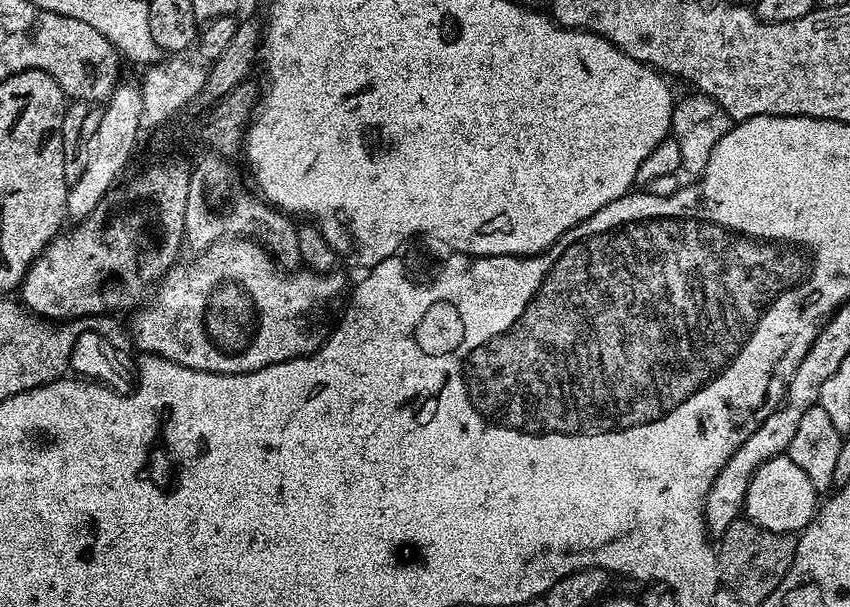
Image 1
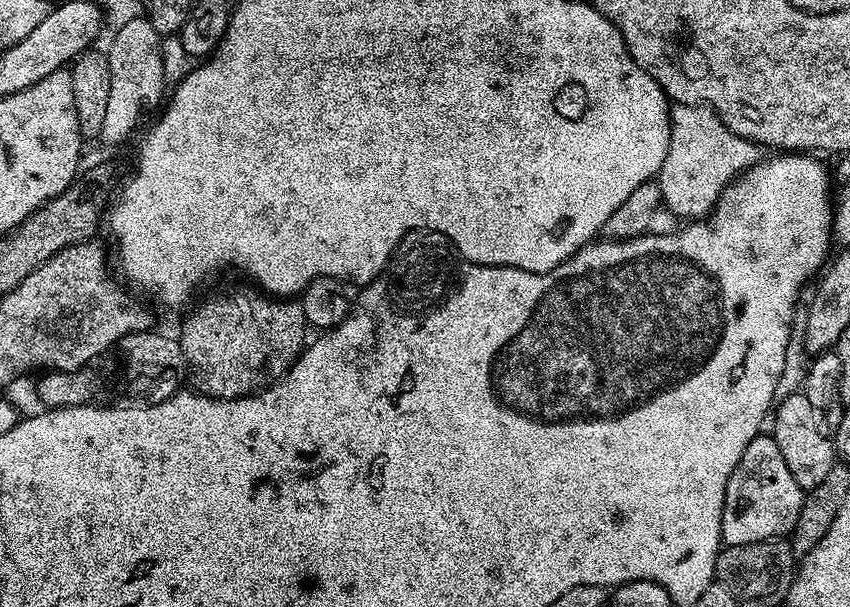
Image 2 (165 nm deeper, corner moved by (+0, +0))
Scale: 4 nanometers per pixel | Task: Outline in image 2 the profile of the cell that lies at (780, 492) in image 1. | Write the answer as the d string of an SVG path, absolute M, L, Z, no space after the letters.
M771 434L756 436L750 446L746 446L734 474L728 479L721 541L733 548L787 537L798 522L805 495L805 489L794 482L794 474L790 474L790 466L786 466L786 458L782 458L776 439Z

